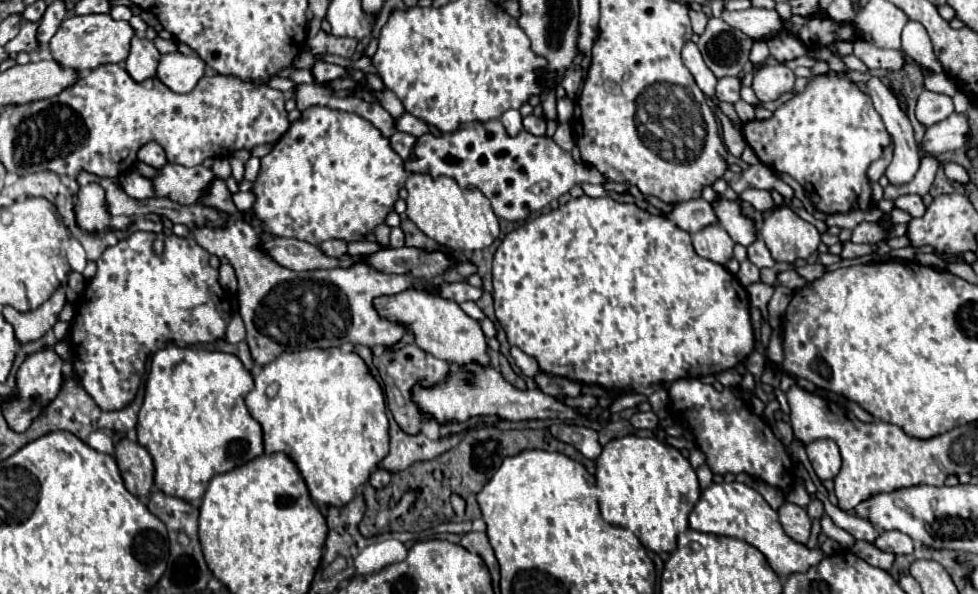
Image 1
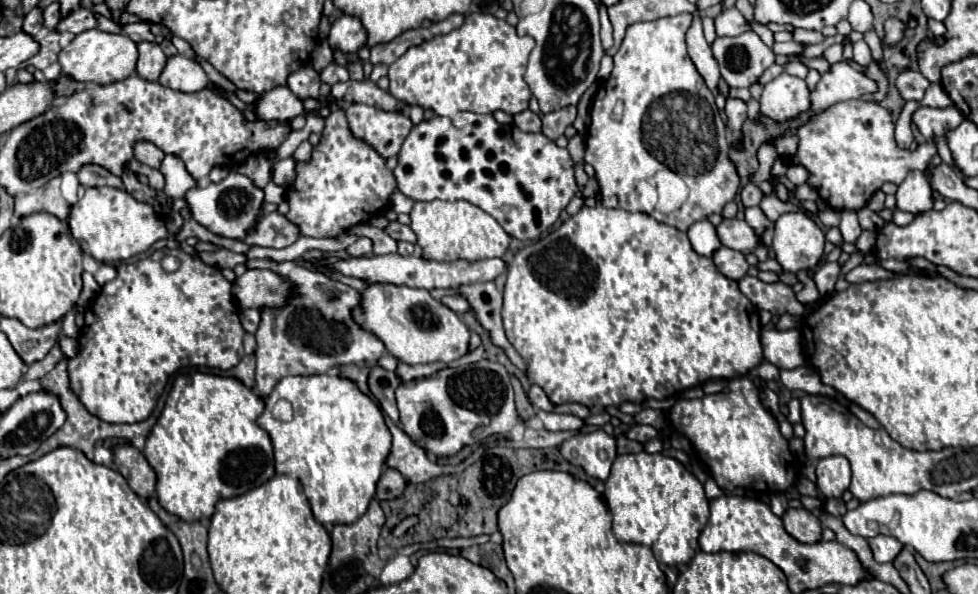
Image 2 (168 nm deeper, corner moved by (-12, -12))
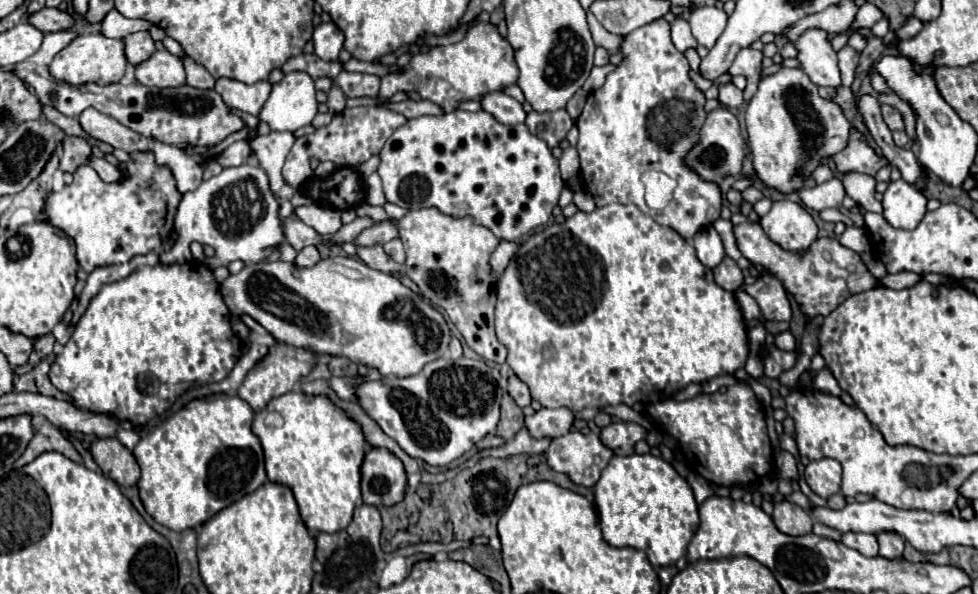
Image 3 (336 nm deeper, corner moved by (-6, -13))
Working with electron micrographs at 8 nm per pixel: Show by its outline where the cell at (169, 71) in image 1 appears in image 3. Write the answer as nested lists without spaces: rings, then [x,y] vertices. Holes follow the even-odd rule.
[[[167,50],[155,52],[149,60],[135,66],[135,76],[143,86],[177,88],[185,84],[183,62]]]

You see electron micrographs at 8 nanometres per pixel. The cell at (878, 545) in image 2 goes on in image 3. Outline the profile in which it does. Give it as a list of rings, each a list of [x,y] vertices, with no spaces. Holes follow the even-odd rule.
[[[847,532],[843,534],[841,540],[847,548],[853,548],[857,552],[861,552],[863,556],[871,556],[875,558],[879,554],[879,544],[877,538],[873,534],[863,534],[863,532]]]

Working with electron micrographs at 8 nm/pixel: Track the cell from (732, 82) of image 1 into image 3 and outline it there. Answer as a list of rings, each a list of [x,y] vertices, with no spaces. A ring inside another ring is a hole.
[[[719,106],[717,110],[709,112],[705,120],[705,128],[701,130],[701,144],[697,144],[689,154],[687,154],[687,164],[705,180],[721,182],[725,176],[739,176],[741,174],[741,164],[745,158],[745,140],[741,136],[741,128],[737,122],[737,116],[725,108]]]

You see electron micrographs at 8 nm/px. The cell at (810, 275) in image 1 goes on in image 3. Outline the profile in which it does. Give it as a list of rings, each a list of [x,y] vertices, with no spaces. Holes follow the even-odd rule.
[[[897,272],[897,274],[887,274],[887,276],[879,278],[879,284],[887,286],[887,288],[901,290],[901,288],[913,286],[917,280],[921,280],[921,276],[915,272]]]

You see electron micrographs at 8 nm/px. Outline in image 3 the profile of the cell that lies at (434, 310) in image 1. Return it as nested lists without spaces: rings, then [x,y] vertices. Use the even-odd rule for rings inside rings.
[[[351,256],[325,258],[313,268],[299,268],[295,264],[277,260],[257,262],[253,266],[245,266],[235,276],[229,276],[221,284],[221,294],[231,314],[247,314],[255,318],[277,340],[297,348],[313,348],[313,352],[323,356],[347,356],[357,364],[377,368],[383,376],[405,378],[421,372],[425,364],[441,358],[451,340],[449,326],[439,310],[403,286],[395,276],[373,270]]]

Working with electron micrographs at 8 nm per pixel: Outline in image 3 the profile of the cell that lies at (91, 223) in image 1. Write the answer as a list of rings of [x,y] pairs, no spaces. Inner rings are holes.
[[[133,152],[128,162],[121,163],[121,168],[132,174],[115,184],[105,184],[91,166],[81,166],[73,174],[73,184],[47,198],[45,212],[49,224],[73,238],[79,266],[85,272],[147,254],[173,232],[173,216],[181,194],[175,190],[171,172],[155,164],[153,152]]]

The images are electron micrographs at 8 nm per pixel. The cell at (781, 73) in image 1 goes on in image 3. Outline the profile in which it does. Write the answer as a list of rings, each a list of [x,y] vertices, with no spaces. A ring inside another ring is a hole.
[[[781,66],[775,74],[759,82],[755,96],[745,108],[745,118],[747,118],[747,134],[757,178],[761,178],[767,186],[777,188],[783,194],[795,192],[803,186],[815,186],[815,182],[809,180],[807,176],[819,166],[821,158],[829,158],[845,148],[851,128],[851,122],[845,118],[841,108],[831,100],[821,98],[817,94],[817,86],[809,80],[809,76],[805,76],[801,68],[785,68],[785,66]]]

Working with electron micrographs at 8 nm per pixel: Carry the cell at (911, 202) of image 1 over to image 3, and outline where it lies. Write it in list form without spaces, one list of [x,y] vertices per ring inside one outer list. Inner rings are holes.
[[[849,172],[843,178],[843,186],[847,196],[851,196],[859,206],[863,206],[867,212],[883,212],[883,206],[875,200],[876,179],[873,176]]]

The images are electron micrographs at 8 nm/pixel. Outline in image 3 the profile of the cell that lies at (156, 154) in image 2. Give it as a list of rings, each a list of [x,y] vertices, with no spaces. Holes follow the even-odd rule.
[[[87,108],[81,114],[79,122],[91,136],[111,144],[113,148],[125,150],[129,154],[131,152],[149,152],[149,140],[143,134],[133,132],[131,128],[125,128],[123,124],[119,124],[111,116],[97,112],[95,108]]]

